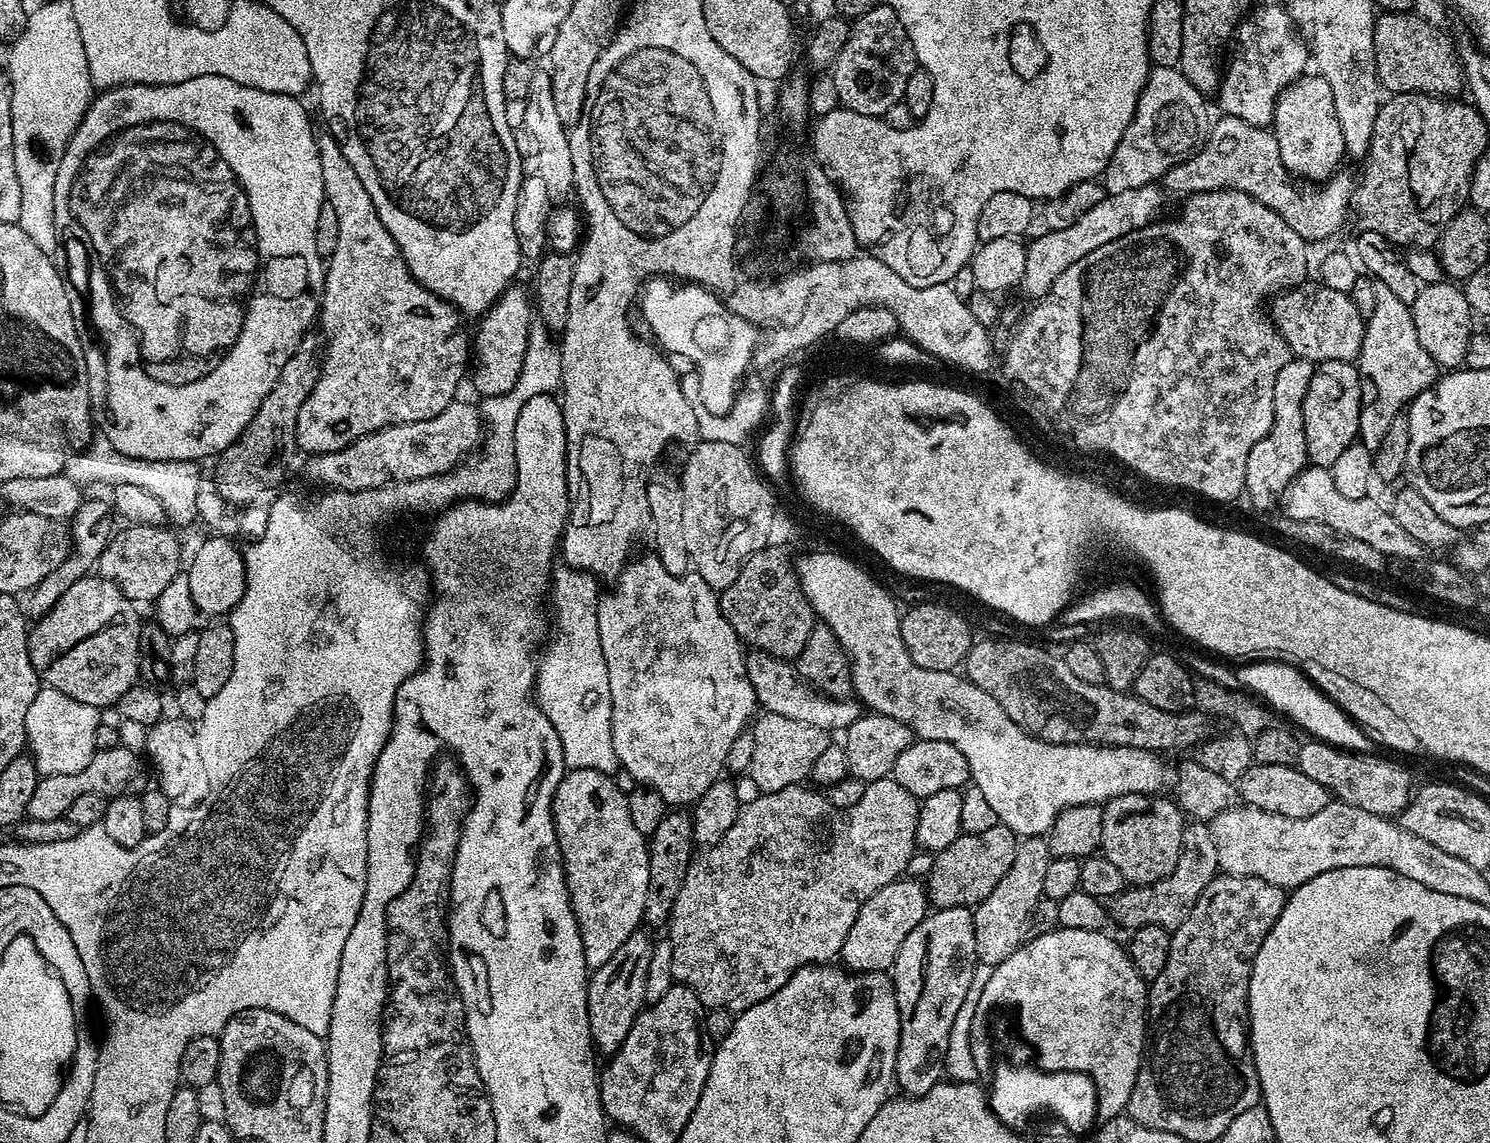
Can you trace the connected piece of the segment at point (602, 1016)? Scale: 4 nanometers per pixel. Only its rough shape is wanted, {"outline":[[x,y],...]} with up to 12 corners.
{"outline":[[637,930],[588,977],[595,1051],[611,1058],[645,1007],[653,937]]}

